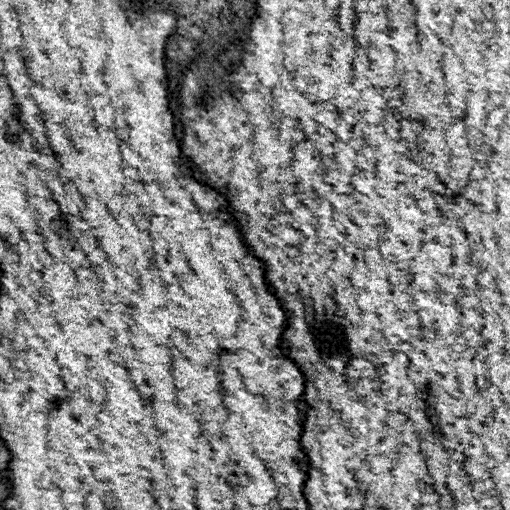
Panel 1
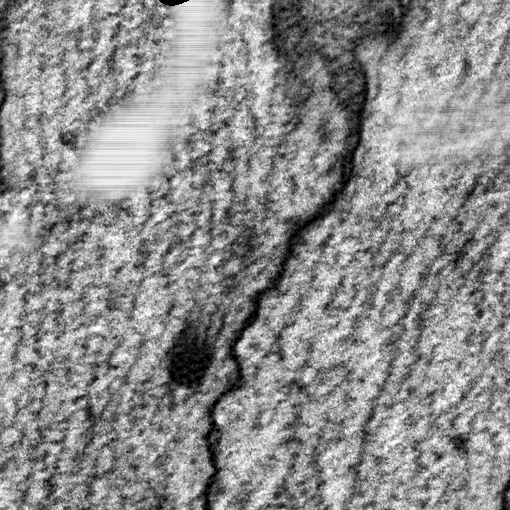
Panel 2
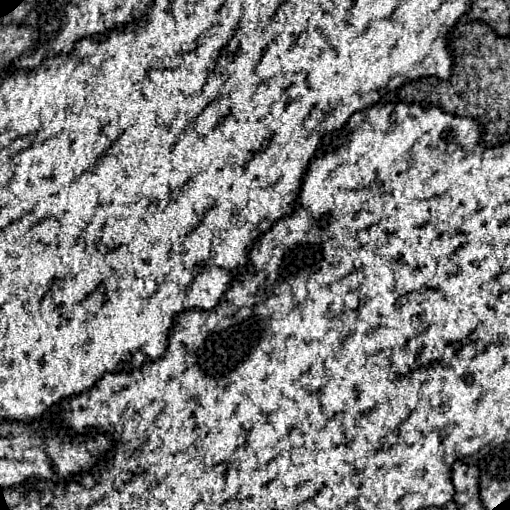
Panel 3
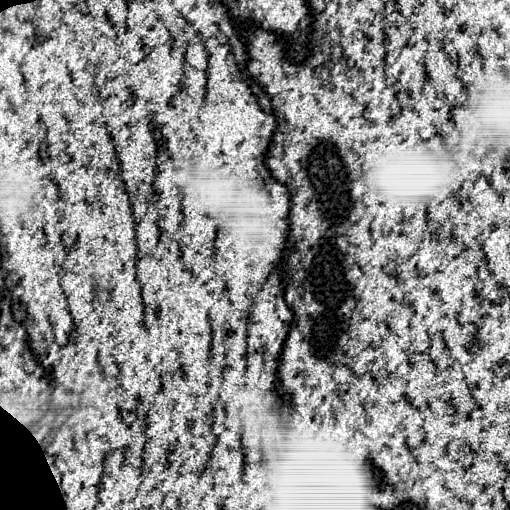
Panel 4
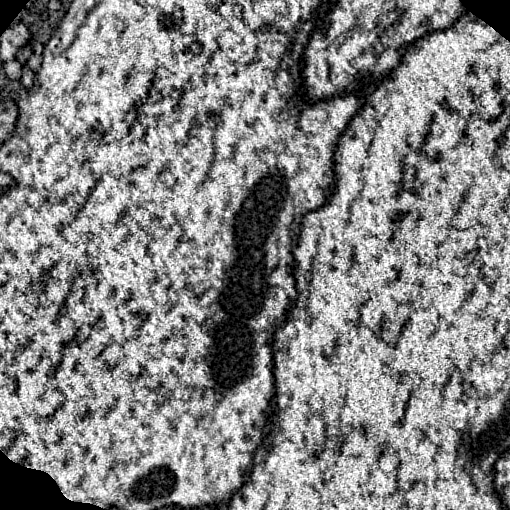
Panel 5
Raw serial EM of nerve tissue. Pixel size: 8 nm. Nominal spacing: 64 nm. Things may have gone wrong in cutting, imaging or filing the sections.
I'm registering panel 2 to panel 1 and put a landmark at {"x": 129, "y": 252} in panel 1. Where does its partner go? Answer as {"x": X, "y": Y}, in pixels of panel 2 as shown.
{"x": 392, "y": 288}

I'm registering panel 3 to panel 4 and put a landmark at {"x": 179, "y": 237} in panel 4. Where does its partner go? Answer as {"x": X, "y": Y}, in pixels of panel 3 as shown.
{"x": 155, "y": 202}

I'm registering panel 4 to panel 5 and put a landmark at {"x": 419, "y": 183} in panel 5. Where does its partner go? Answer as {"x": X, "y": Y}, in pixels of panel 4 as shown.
{"x": 181, "y": 134}

